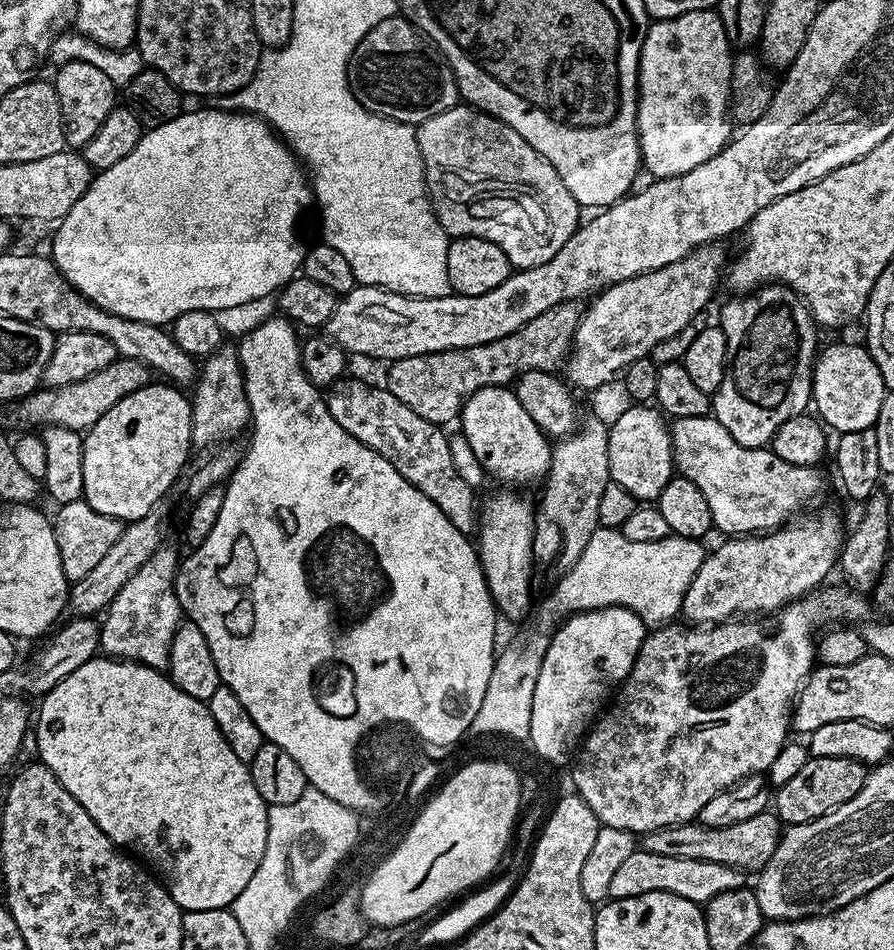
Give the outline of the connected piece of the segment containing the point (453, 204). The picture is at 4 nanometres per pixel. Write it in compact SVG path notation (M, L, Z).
M463 102L457 103L455 108L442 110L442 114L434 114L434 118L423 120L416 128L416 141L418 142L418 150L422 154L424 180L428 184L428 194L436 218L449 237L477 236L478 238L486 238L490 242L494 242L494 246L502 246L502 254L506 254L506 258L512 263L513 269L519 270L542 266L542 262L550 262L550 258L554 258L554 254L558 254L558 250L562 250L562 246L566 246L566 242L580 227L582 223L582 215L580 216L582 205L573 198L570 190L566 190L566 186L562 186L562 178L558 178L554 166L550 166L550 162L544 159L543 156L539 156L511 126L503 124L501 120L491 116L489 112L482 112L479 108L473 108Z

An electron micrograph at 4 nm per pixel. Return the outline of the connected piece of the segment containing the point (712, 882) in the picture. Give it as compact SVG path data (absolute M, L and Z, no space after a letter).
M638 850L630 854L630 858L626 858L626 862L622 862L622 867L614 873L614 878L610 882L610 897L621 900L634 898L638 894L669 892L703 906L710 898L726 890L743 888L745 884L745 873L738 868L722 866L722 862L702 862L694 858L666 858L662 854L650 854Z

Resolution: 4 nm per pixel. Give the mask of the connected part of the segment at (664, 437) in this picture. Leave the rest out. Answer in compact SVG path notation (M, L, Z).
M640 402L632 406L608 429L611 483L634 494L637 502L659 501L674 475L672 434L659 407Z

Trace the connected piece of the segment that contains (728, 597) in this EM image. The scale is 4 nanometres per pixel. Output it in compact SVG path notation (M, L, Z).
M830 509L821 512L809 511L800 514L782 528L767 534L749 534L725 539L716 549L709 551L704 557L698 574L694 574L694 582L690 582L690 590L684 595L682 609L683 619L696 626L723 624L739 617L741 614L771 614L794 600L807 597L837 567L840 549L846 539L845 529L840 529L840 516Z

